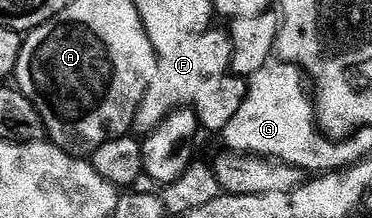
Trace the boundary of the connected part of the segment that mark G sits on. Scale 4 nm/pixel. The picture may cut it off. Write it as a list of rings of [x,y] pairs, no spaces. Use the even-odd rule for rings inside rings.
[[[275,60],[263,66],[255,74],[250,75],[244,102],[235,117],[229,121],[229,124],[221,133],[221,139],[231,150],[229,152],[239,156],[269,159],[287,166],[293,166],[304,172],[313,170],[315,174],[346,169],[351,162],[349,150],[345,147],[345,144],[336,144],[320,130],[314,101],[308,89],[306,92],[305,86],[307,88],[303,72],[290,62]]]

